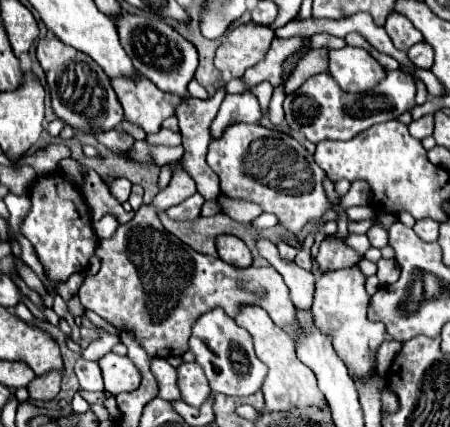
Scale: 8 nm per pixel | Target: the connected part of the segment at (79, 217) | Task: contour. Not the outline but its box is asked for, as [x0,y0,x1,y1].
[20,171,98,307]

